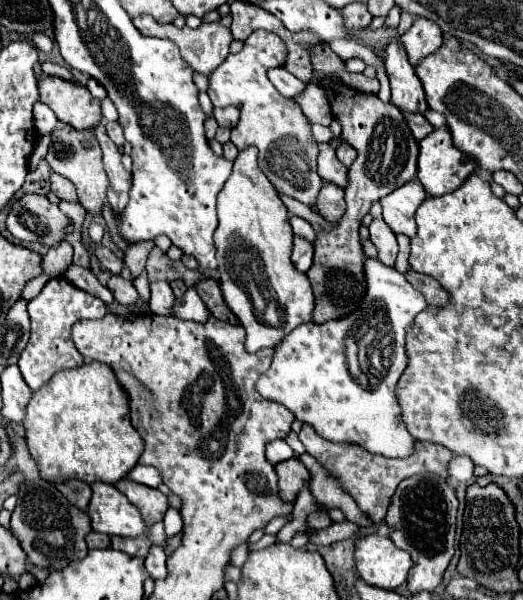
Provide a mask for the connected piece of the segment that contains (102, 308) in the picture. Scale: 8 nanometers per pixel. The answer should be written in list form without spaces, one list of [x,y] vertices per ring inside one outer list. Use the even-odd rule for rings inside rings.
[[[61,276],[61,278],[49,280],[43,286],[43,290],[27,304],[27,310],[31,316],[31,338],[17,366],[27,386],[35,392],[43,384],[47,384],[55,372],[65,370],[65,368],[79,368],[83,364],[83,356],[79,354],[79,350],[75,348],[71,340],[71,328],[75,322],[85,320],[85,318],[93,318],[93,320],[103,318],[107,314],[107,306],[99,298],[73,286]]]

